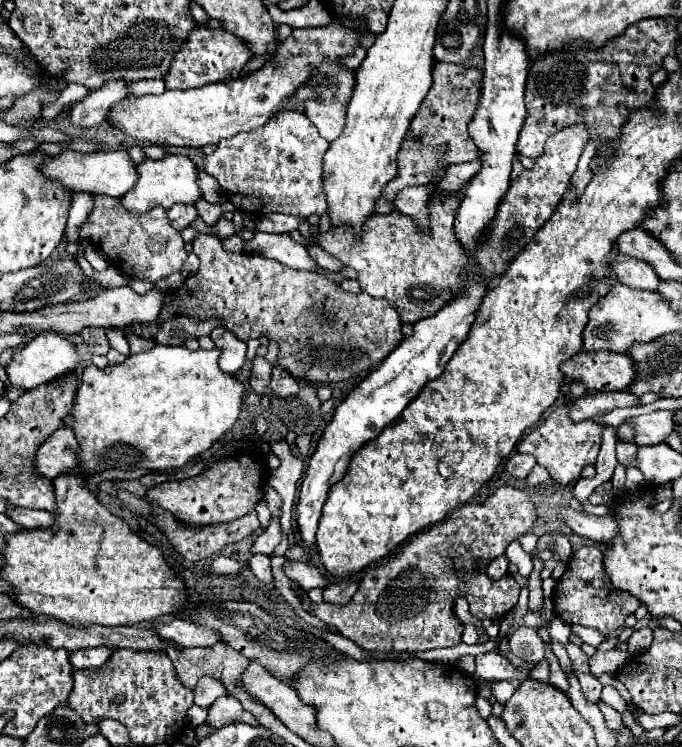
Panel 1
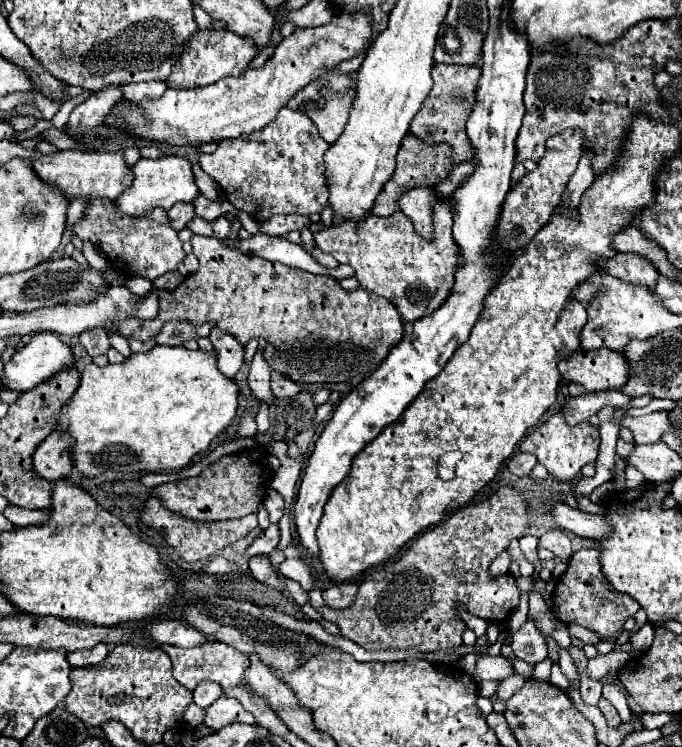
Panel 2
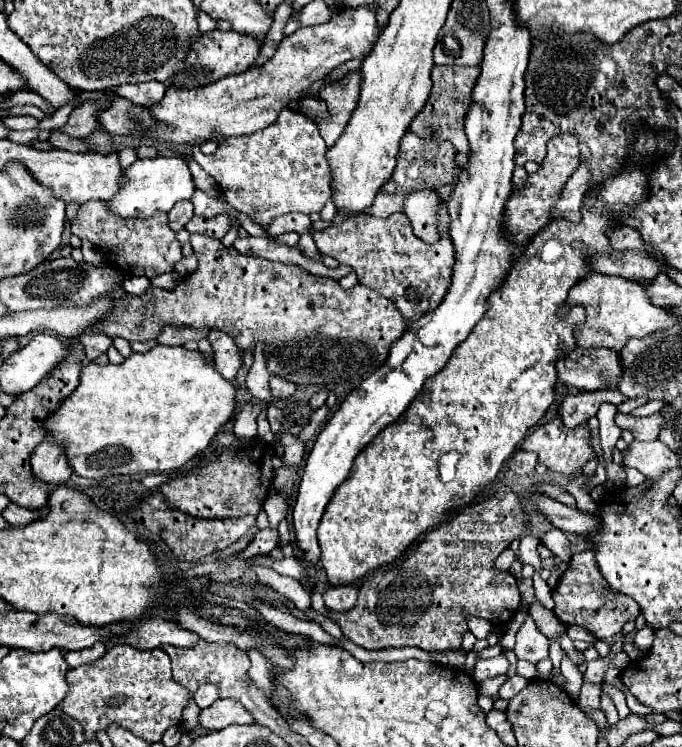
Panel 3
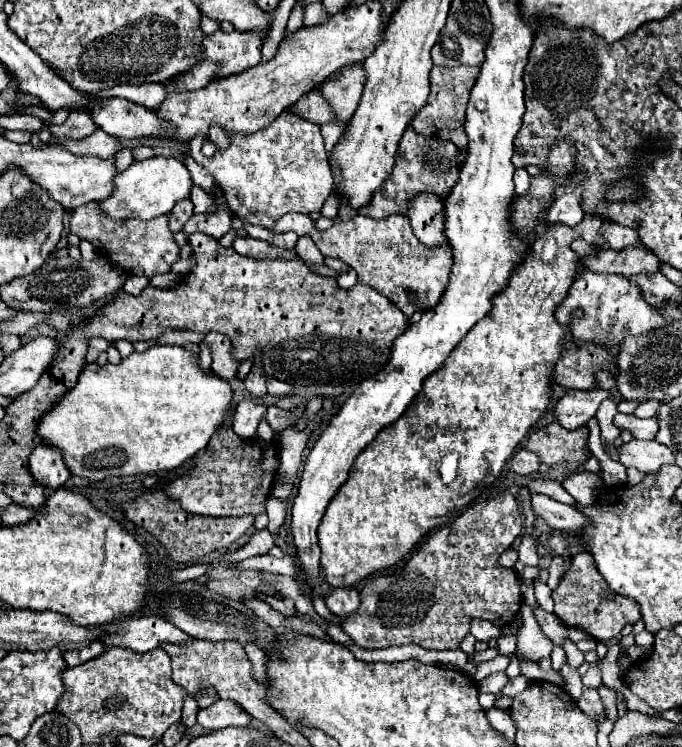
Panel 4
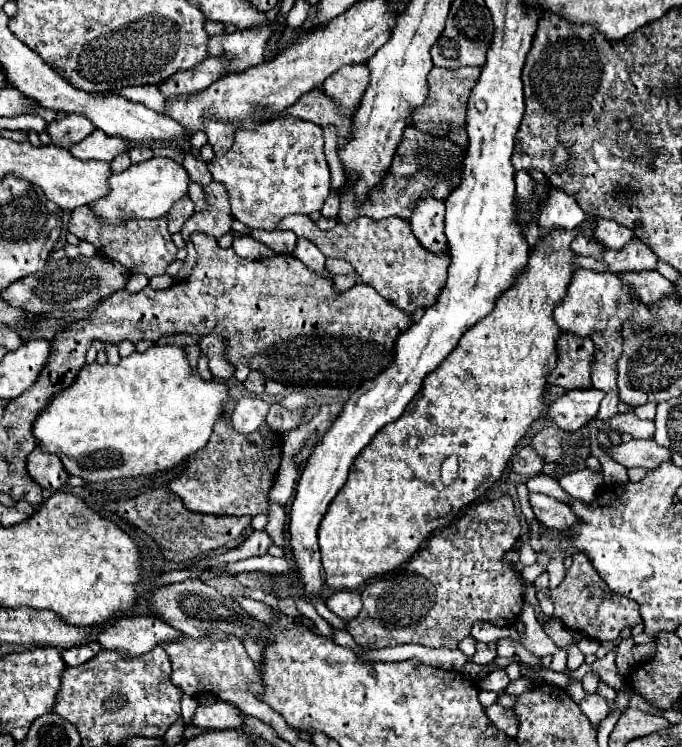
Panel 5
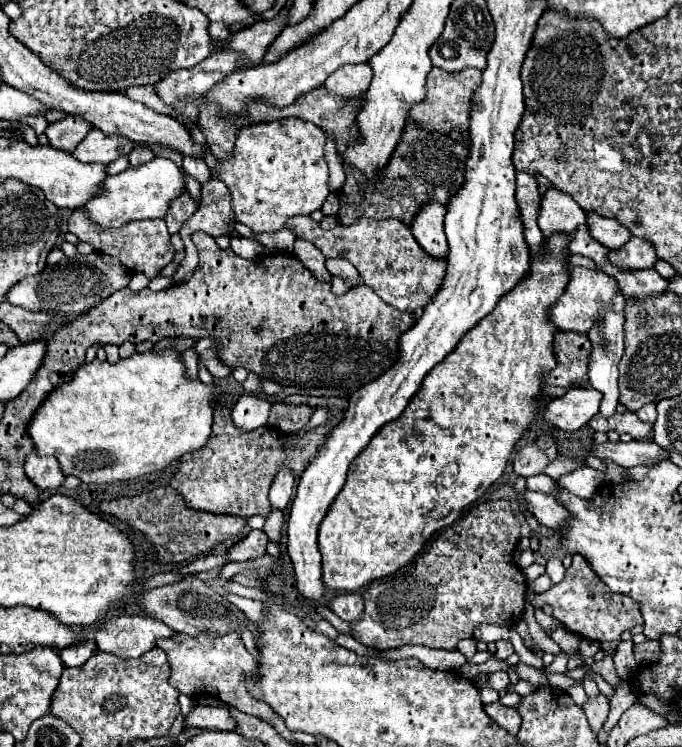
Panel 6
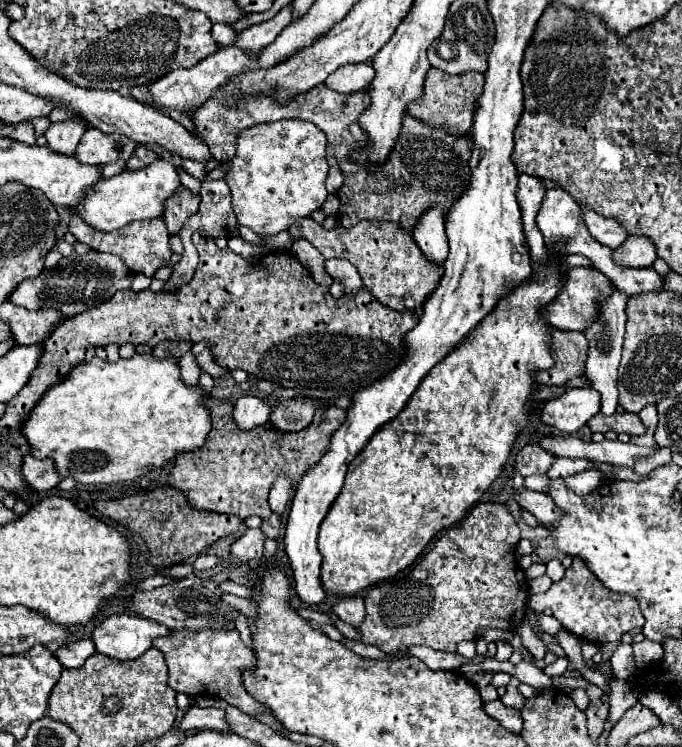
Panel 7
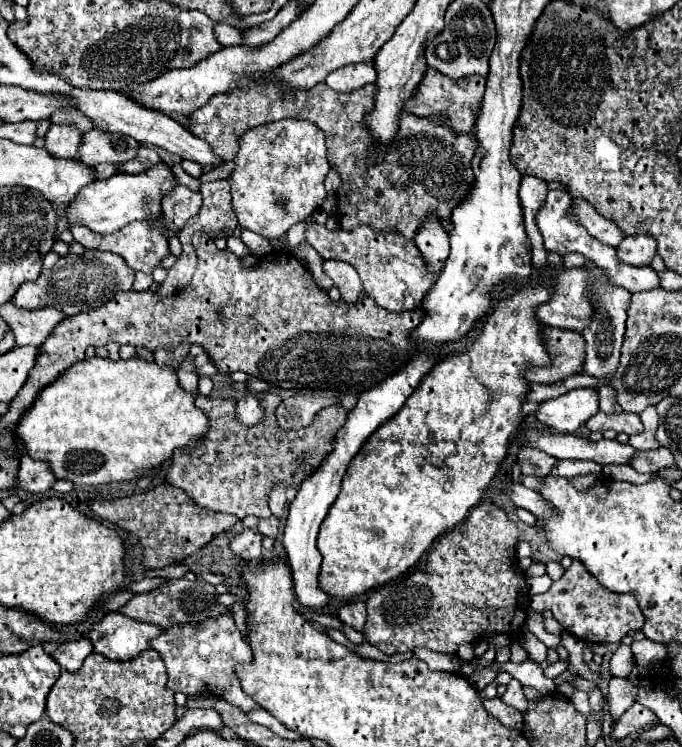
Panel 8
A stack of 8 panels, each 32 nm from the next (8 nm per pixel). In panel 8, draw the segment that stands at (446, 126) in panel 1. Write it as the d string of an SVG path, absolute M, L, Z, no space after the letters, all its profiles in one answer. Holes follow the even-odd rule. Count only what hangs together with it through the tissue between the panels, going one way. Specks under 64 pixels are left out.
M428 68L426 76L418 88L418 94L410 102L406 102L404 110L418 118L444 116L450 120L450 126L456 134L470 134L474 128L476 114L480 110L480 98L484 96L484 84L486 84L486 80L478 74L464 76L460 80L452 80L452 78L446 78L444 74L440 74L438 70Z

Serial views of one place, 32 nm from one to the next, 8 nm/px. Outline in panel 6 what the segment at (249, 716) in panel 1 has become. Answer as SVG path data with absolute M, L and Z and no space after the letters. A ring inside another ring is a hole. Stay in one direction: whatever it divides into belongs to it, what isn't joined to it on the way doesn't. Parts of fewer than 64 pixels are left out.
M196 706L194 712L184 720L184 726L194 726L200 730L234 730L236 720L232 718L230 706Z

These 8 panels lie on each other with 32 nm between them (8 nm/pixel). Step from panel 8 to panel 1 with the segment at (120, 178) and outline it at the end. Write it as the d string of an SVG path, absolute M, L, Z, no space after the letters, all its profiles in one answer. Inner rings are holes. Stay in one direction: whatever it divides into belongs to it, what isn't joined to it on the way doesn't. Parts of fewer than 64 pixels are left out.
M168 154L162 160L144 160L138 164L140 178L136 186L122 196L122 202L128 210L144 212L152 206L164 206L166 210L174 204L196 204L202 198L202 190L198 186L198 168L196 164L182 154Z

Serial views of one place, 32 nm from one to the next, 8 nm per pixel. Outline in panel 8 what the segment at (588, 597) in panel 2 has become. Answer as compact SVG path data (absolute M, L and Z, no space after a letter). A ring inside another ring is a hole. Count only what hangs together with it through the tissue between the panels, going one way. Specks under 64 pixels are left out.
M578 560L564 572L564 576L552 582L550 590L530 598L530 608L536 612L552 610L554 618L562 628L588 644L608 644L620 642L624 634L640 630L644 626L644 616L632 594L616 594L606 590Z

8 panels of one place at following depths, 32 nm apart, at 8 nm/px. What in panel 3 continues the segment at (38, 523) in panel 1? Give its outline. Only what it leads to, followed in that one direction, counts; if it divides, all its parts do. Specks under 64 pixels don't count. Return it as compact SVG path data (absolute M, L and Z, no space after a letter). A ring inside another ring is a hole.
M10 504L10 506L2 512L2 516L4 516L12 526L26 526L26 524L42 518L40 512L36 512L36 510L26 510L26 508L20 508L20 506L16 506L16 504Z

